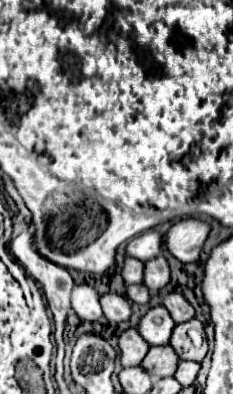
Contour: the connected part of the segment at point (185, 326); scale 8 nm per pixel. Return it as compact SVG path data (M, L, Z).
M191 319L191 321L177 325L171 335L171 347L175 349L179 359L201 363L209 349L203 323L199 319Z

